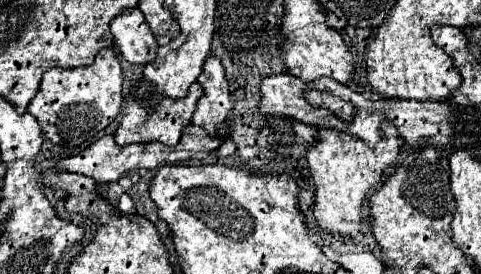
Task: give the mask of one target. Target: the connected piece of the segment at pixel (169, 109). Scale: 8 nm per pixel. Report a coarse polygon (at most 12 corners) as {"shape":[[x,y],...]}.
{"shape":[[151,82],[125,96],[119,146],[179,142],[203,94],[193,82],[185,98],[145,102]]}

